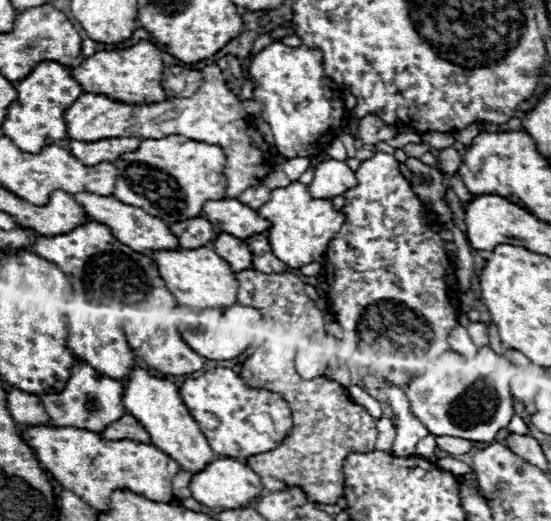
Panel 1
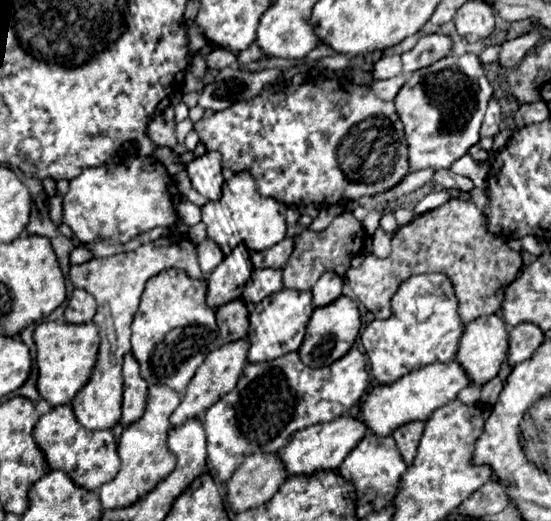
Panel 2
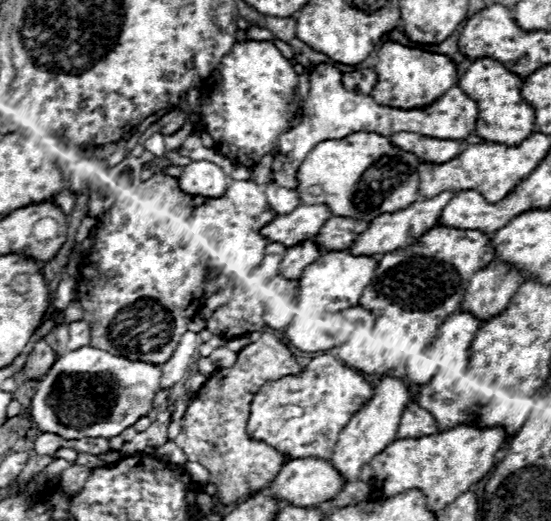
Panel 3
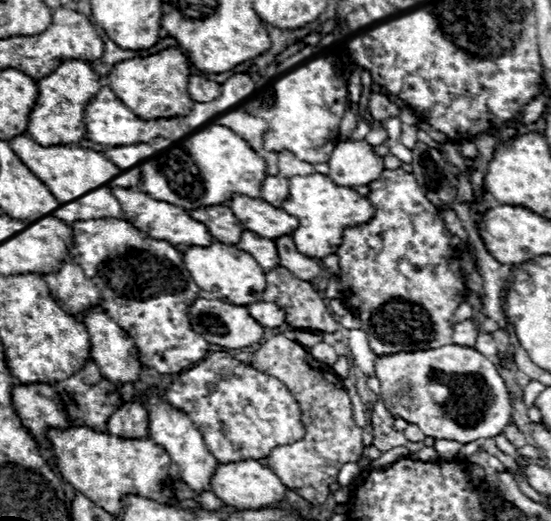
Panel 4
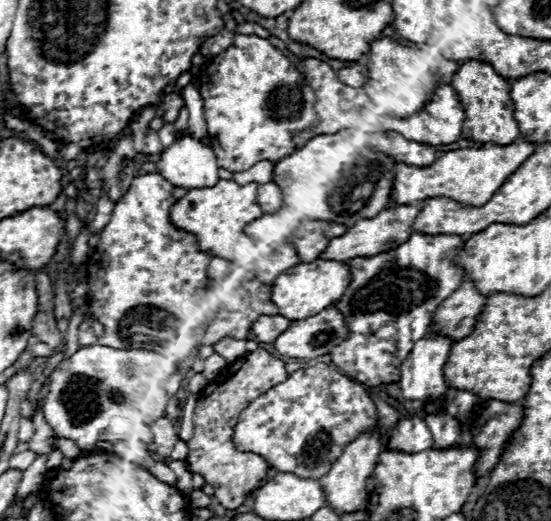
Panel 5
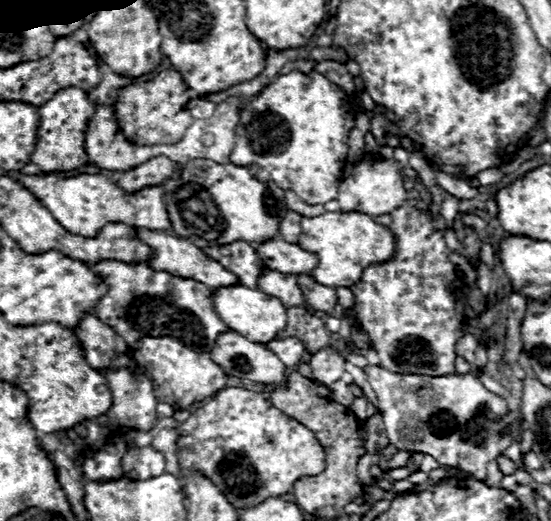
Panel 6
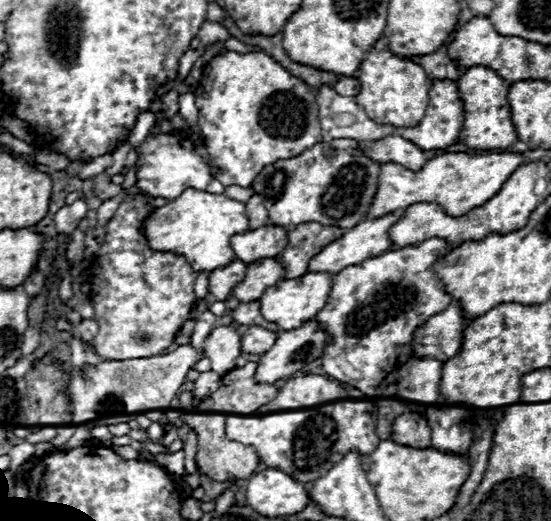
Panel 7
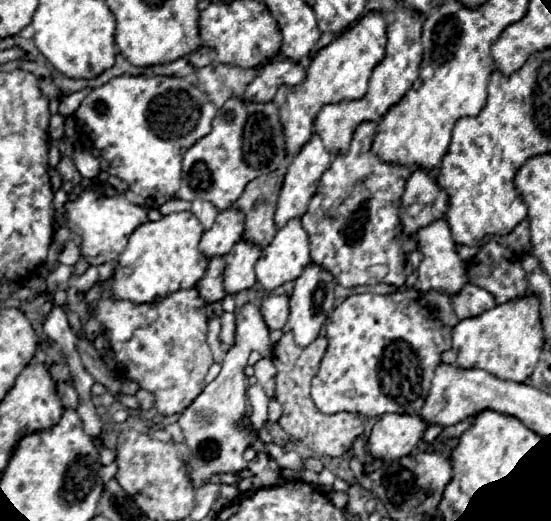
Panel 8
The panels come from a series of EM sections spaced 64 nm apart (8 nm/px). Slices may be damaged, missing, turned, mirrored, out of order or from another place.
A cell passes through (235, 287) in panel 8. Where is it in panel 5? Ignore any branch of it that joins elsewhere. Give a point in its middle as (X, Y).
(271, 262)

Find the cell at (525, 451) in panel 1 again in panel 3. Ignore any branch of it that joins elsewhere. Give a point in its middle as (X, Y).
(3, 477)

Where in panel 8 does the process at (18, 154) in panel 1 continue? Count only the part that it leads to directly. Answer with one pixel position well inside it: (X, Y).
(340, 72)

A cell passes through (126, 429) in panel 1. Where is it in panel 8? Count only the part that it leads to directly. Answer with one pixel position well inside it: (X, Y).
(471, 302)

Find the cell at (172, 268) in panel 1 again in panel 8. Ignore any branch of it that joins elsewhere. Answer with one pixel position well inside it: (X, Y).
(286, 258)

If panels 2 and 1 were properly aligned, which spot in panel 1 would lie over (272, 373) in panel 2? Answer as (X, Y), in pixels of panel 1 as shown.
(157, 283)

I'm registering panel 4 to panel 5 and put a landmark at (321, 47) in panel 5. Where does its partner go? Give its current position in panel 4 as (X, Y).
(238, 62)

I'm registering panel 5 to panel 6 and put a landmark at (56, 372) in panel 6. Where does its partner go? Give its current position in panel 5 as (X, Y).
(495, 347)

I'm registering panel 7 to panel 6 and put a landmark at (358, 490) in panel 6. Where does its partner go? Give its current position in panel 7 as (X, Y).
(198, 458)

